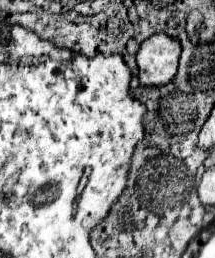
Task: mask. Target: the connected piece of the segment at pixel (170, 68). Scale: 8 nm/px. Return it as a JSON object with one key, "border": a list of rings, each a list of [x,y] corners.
{"border":[[[157,33],[141,43],[137,53],[141,85],[169,83],[177,73],[181,43],[165,33]]]}

